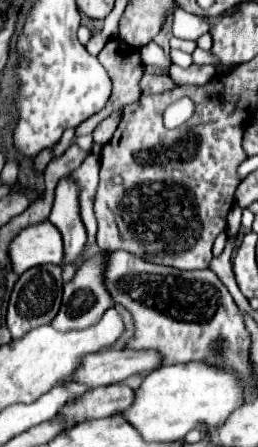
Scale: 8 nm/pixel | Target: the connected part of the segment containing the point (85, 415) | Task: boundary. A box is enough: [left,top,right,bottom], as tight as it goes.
[59,383,133,421]

